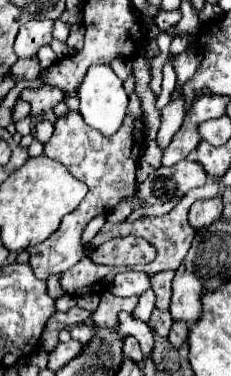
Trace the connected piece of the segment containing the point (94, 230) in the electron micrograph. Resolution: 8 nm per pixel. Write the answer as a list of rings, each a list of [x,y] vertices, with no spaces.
[[[97,215],[86,226],[83,235],[82,242],[90,242],[100,231],[104,223],[106,222],[106,215]]]

